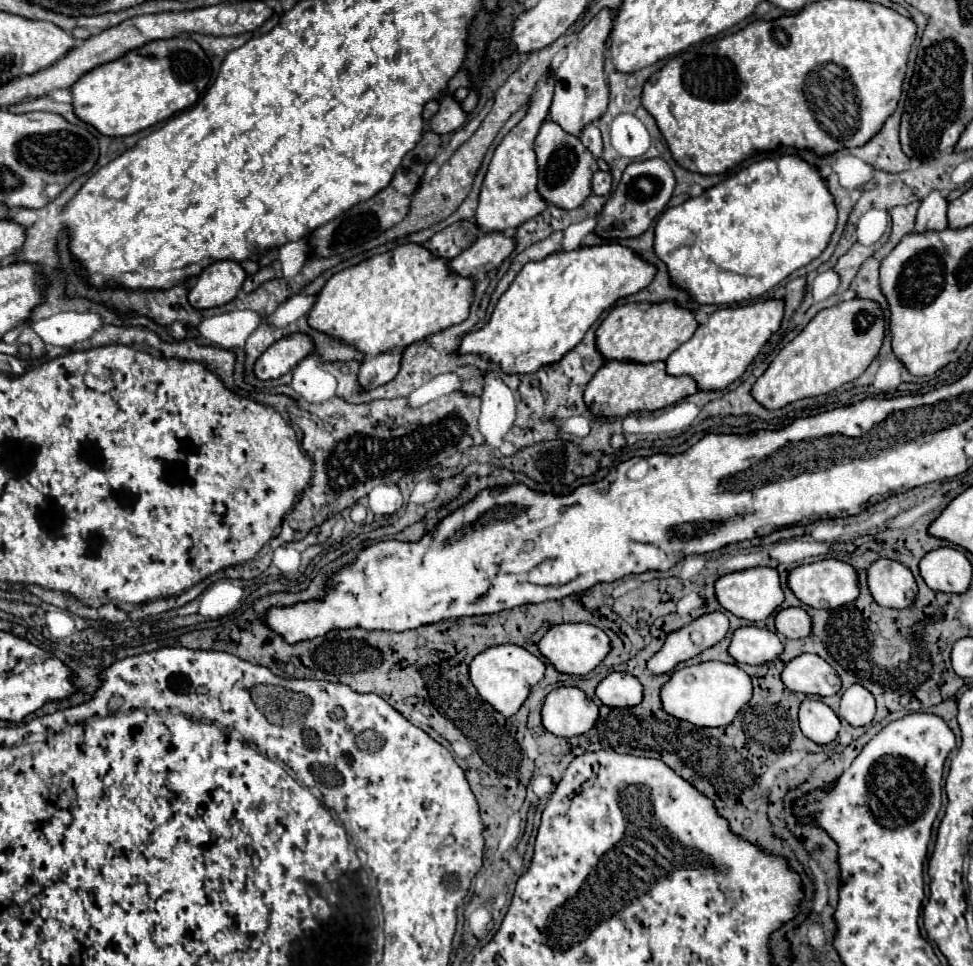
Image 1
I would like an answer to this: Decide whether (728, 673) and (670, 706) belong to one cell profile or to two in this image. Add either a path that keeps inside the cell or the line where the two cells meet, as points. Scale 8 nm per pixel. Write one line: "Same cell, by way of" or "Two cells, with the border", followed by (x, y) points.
Same cell, by way of (700, 693)

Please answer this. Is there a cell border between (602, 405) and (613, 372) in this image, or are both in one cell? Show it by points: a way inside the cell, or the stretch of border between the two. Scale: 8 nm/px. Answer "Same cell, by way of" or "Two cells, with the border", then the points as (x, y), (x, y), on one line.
Same cell, by way of (607, 409), (614, 398)

